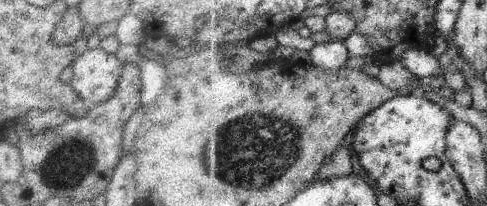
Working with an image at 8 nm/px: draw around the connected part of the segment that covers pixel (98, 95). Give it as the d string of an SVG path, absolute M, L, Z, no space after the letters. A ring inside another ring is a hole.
M87 49L73 62L71 86L81 100L101 104L112 97L118 87L122 64L115 54L102 50Z

